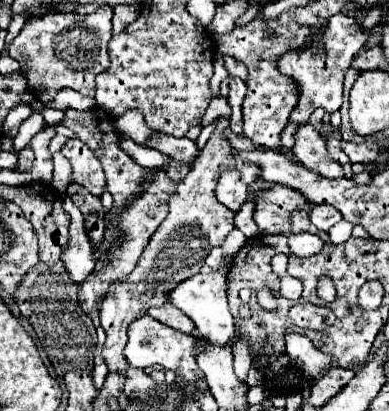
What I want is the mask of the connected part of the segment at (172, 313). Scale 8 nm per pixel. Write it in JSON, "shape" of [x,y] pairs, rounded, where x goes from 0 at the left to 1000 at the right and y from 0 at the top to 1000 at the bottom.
{"shape":[[[427,735],[422,745],[396,745],[396,749],[386,749],[380,764],[386,764],[391,774],[401,774],[406,783],[416,783],[416,788],[447,798],[447,803],[463,803],[463,808],[473,808],[473,813],[494,813],[494,808],[499,808],[494,779],[488,779],[468,754],[447,749],[447,745],[432,740],[432,735]]]}

